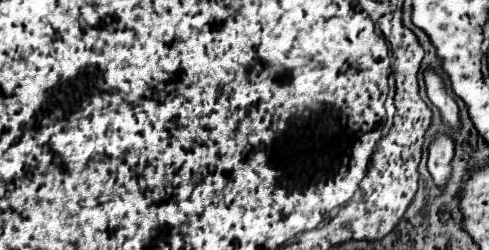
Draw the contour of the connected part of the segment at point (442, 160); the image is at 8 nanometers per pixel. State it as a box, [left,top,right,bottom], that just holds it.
[427,133,453,185]

